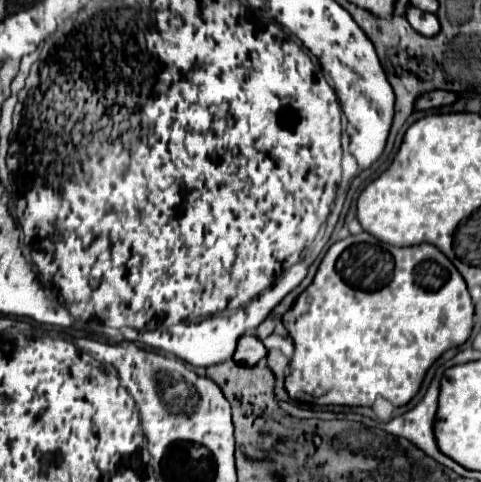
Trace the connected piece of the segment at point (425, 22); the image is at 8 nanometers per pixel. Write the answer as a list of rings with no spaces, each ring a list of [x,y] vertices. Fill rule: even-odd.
[[[408,6],[406,18],[408,18],[410,26],[412,26],[414,30],[418,30],[420,34],[424,34],[424,36],[434,36],[434,34],[438,34],[438,30],[440,30],[440,24],[438,24],[436,14],[422,12],[422,10],[414,8],[414,6]]]

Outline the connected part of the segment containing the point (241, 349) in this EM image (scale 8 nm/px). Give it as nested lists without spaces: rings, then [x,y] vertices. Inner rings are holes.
[[[246,334],[238,340],[236,352],[234,352],[234,362],[242,364],[242,366],[256,366],[262,358],[266,358],[268,350],[262,344],[260,338],[256,338],[254,334]]]

